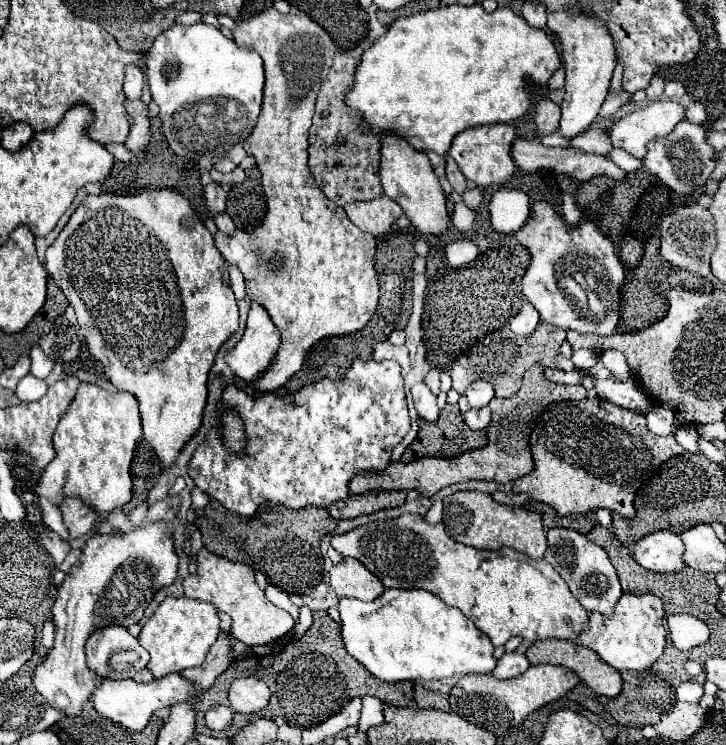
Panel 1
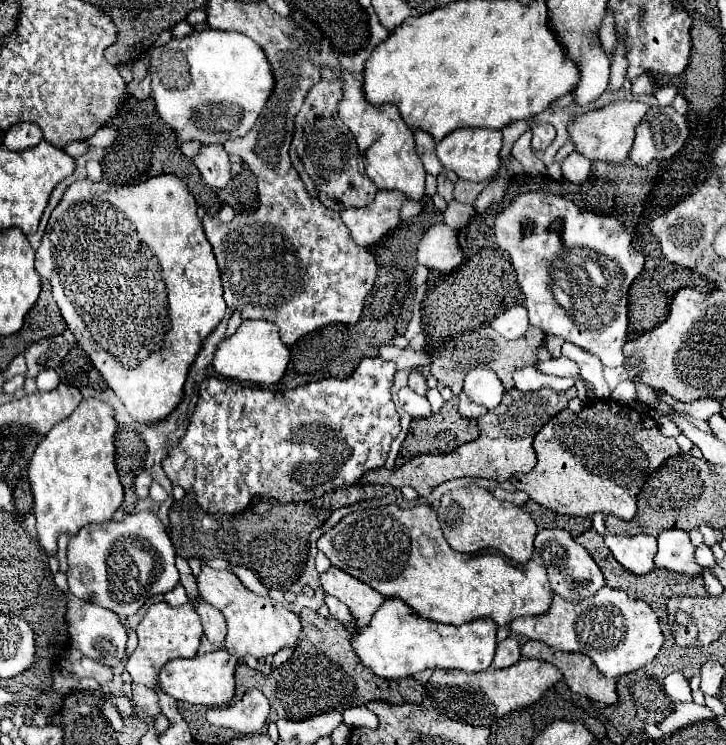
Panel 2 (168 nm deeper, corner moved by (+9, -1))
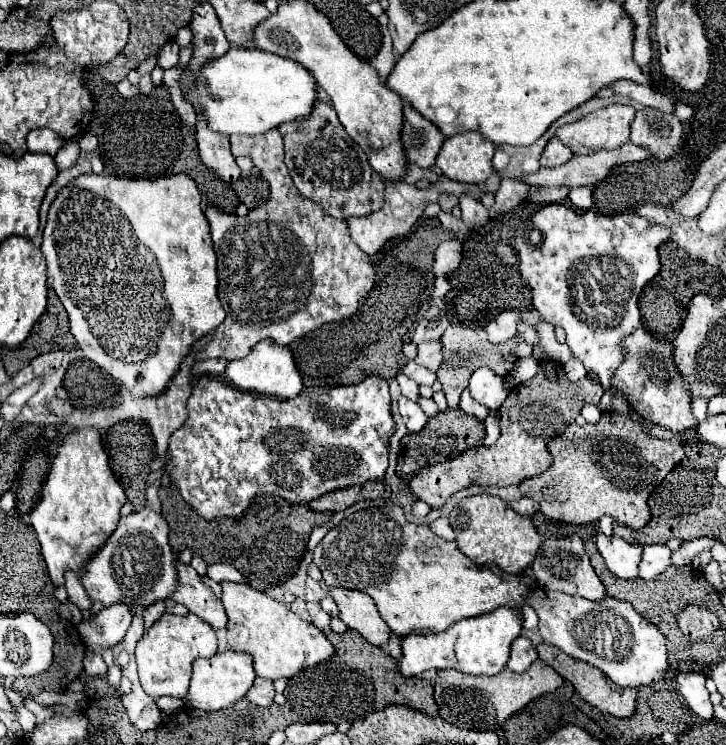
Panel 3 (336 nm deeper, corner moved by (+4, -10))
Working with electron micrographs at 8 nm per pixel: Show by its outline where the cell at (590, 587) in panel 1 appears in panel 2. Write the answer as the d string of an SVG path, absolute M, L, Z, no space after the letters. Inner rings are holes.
M543 529L543 531L539 531L535 537L533 559L547 567L547 575L549 575L553 591L557 595L561 595L565 601L579 603L579 601L595 595L605 585L603 573L597 567L597 563L593 561L593 557L589 555L589 551L585 551L583 545L575 543L573 537L569 535L569 531L565 531L565 529Z

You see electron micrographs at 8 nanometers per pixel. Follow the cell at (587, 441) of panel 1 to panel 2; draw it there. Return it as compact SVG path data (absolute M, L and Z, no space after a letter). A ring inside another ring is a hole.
M611 399L589 403L579 413L563 409L541 427L533 439L533 449L537 453L537 465L525 475L511 477L511 483L517 491L525 491L535 503L561 515L585 517L593 513L611 513L625 521L635 517L637 493L649 471L655 471L667 457L679 453L677 441L673 441L673 437L663 437L657 423L649 415L637 413L635 409L629 409Z

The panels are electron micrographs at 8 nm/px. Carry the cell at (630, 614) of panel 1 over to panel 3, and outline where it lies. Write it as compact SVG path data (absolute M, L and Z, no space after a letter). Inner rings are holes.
M544 588L532 590L524 604L532 606L540 618L538 630L546 644L560 648L562 652L600 668L616 686L648 686L658 674L670 666L668 646L662 632L644 620L630 604L630 610L608 610L604 614L604 600L590 602L580 596L568 596L562 592L550 592ZM604 616L606 624L604 626Z

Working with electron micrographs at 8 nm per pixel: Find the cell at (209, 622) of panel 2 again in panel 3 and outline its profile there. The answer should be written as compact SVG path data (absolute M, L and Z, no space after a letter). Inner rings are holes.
M174 554L174 556L176 556L178 586L170 594L170 598L184 604L184 606L188 606L188 610L192 614L206 620L210 626L214 626L214 630L218 630L220 626L226 626L228 618L226 618L222 602L216 600L214 592L202 582L198 572L190 564L180 562L178 554Z

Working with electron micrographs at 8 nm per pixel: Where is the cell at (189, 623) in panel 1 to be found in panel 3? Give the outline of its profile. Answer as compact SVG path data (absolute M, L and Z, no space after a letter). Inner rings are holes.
M164 614L158 622L152 624L152 628L140 638L136 646L136 664L144 692L150 698L158 696L184 698L190 688L192 662L196 658L214 656L216 650L218 650L218 638L208 622L204 622L194 614L186 616Z

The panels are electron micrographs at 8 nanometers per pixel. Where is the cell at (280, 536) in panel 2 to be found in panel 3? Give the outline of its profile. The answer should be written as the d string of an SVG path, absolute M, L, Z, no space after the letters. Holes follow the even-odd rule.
M172 482L168 490L160 488L158 496L162 502L162 516L170 526L170 546L174 550L190 546L194 554L202 556L208 564L228 562L242 572L252 588L262 592L296 574L296 568L306 554L310 532L330 518L328 512L314 512L306 504L290 504L280 496L264 494L252 500L242 518L216 518L206 522L188 502L184 502Z

